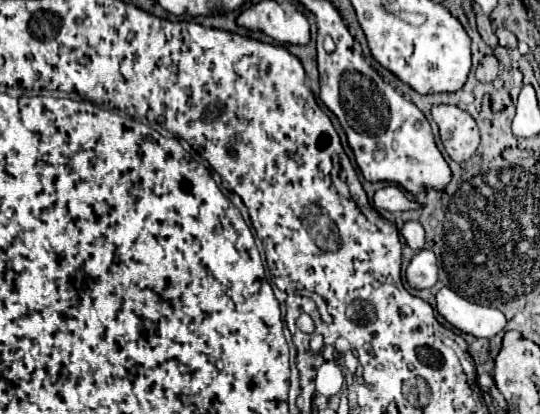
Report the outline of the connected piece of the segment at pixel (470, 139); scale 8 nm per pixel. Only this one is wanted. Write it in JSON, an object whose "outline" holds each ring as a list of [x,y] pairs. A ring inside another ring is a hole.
{"outline":[[[440,104],[432,108],[432,118],[440,128],[444,150],[454,162],[466,162],[480,144],[480,134],[474,118],[458,106]]]}

